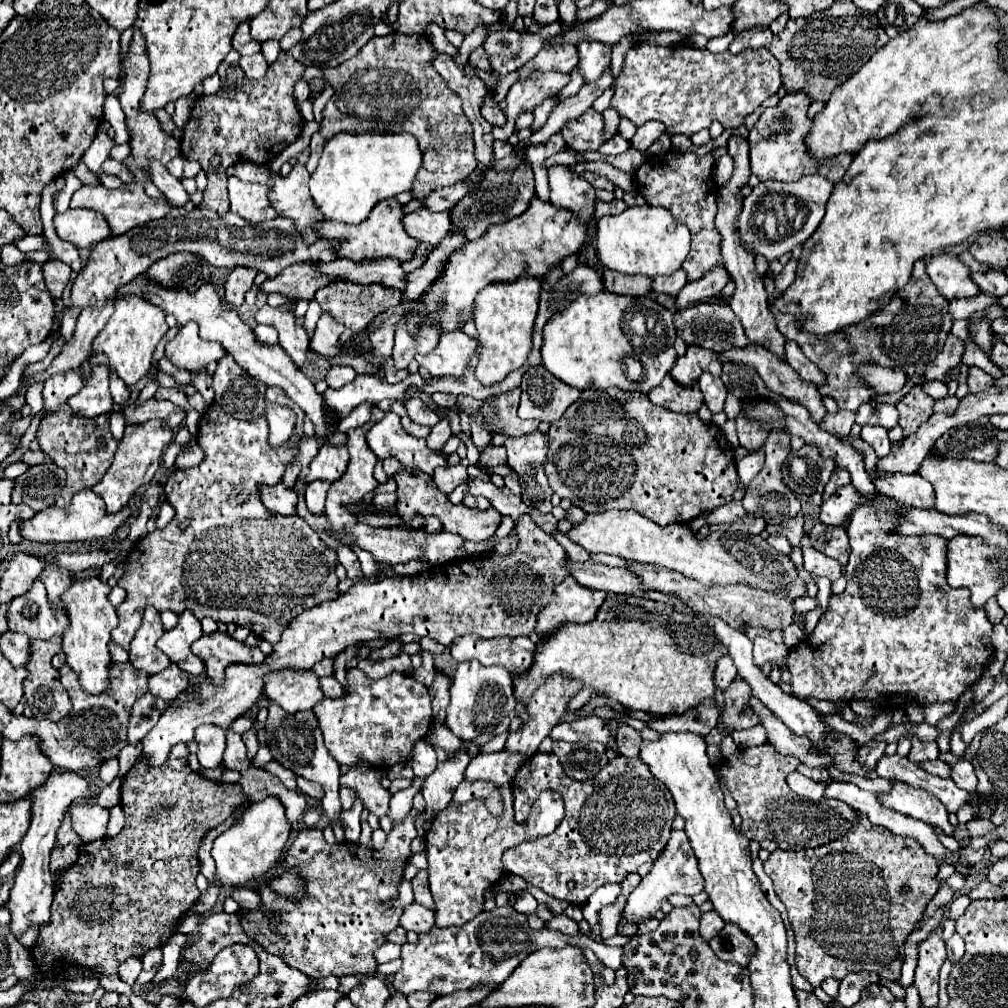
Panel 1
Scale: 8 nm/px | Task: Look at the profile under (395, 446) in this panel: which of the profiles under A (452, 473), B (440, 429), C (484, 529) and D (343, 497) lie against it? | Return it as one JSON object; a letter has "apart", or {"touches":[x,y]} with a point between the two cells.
{"A":{"touches":[438,467]},"B":{"touches":[430,447]},"C":{"touches":[416,473]},"D":{"touches":[367,440]}}

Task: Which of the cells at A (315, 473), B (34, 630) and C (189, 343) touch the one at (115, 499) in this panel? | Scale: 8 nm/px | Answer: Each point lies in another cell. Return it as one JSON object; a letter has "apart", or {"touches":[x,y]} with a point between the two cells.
{"A":"apart","B":"apart","C":"apart"}

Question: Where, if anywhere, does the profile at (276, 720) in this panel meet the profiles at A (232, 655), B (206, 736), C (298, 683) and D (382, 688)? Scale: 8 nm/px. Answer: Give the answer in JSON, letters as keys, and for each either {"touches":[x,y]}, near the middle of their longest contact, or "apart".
{"A":"apart","B":"apart","C":{"touches":[287,711]},"D":{"touches":[323,738]}}

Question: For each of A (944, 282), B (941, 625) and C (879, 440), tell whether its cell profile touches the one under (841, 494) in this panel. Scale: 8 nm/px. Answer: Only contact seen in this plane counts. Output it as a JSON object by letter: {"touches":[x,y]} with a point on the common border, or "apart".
{"A":"apart","B":{"touches":[853,510]},"C":"apart"}

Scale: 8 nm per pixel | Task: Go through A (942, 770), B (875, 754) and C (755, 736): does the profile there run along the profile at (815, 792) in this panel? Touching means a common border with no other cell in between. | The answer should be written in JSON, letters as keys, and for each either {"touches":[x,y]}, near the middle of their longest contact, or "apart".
{"A":"apart","B":"apart","C":"apart"}

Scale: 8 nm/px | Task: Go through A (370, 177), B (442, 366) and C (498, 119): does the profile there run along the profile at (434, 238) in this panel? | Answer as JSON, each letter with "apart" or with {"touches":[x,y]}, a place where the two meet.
{"A":"apart","B":"apart","C":"apart"}

